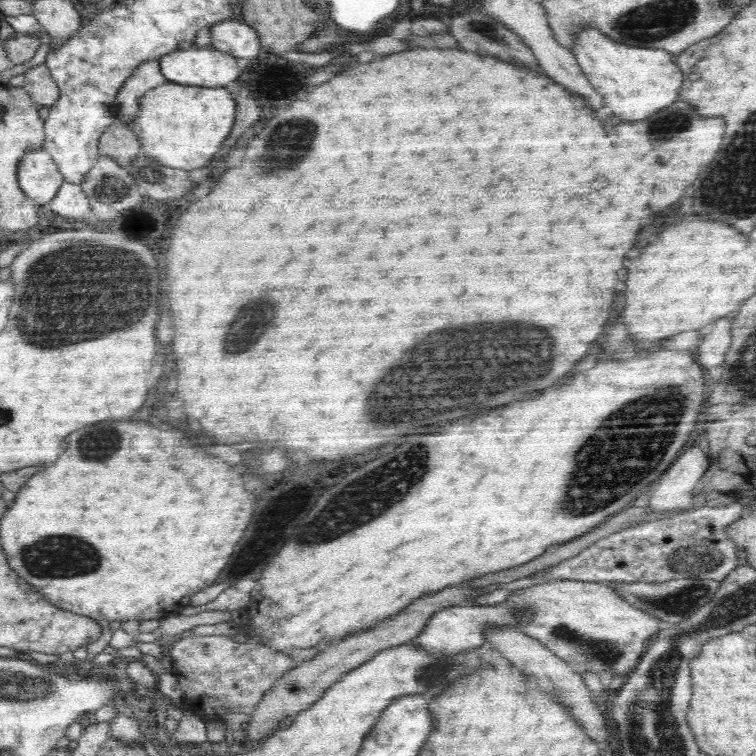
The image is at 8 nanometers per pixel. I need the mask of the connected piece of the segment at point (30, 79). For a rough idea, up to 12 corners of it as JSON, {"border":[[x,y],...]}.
{"border":[[45,63],[28,69],[24,90],[51,107],[60,89]]}

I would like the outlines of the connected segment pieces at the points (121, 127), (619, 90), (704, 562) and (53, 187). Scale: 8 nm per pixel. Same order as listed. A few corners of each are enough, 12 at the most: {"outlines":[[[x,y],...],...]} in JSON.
{"outlines":[[[117,119],[100,135],[98,153],[126,167],[141,153],[136,133]],[[597,28],[572,53],[610,112],[646,120],[676,102],[676,57]],[[698,507],[614,532],[534,572],[538,581],[723,581],[726,528]],[[44,146],[20,159],[19,187],[38,207],[65,181]]]}

